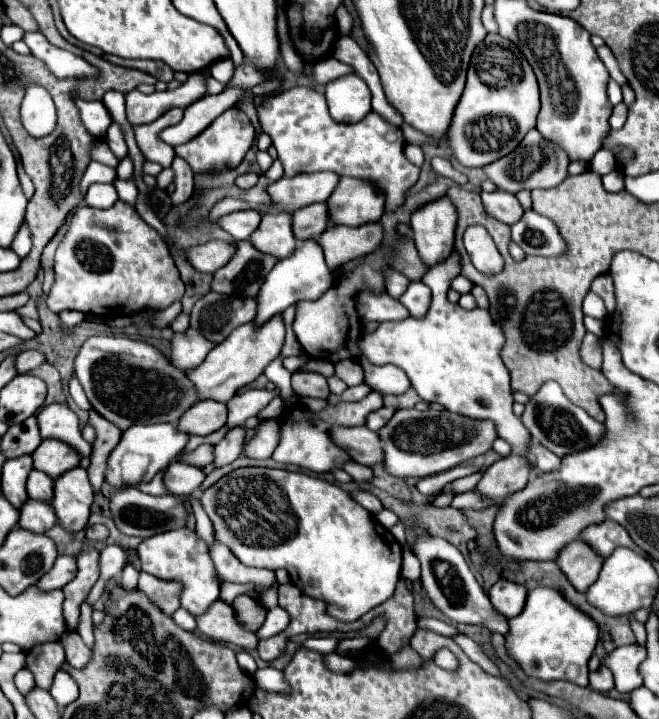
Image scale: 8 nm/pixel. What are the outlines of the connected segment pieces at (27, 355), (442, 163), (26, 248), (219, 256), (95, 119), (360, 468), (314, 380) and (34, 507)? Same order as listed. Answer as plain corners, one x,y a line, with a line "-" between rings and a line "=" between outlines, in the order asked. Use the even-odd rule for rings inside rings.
25,350
17,356
17,370
19,374
25,374
25,372
31,372
33,368
41,366
45,362
45,354
43,352
37,352
37,350
=
433,158
431,166
437,175
449,177
460,185
466,184
468,181
467,177
456,170
446,159
438,160
437,158
=
23,222
23,226
19,228
19,232
15,234
15,240
13,240
13,244
11,244
11,248
21,256
21,258
25,258
29,252
31,252
31,232
29,232
29,226
27,226
27,222
=
211,240
205,246
195,246
185,250
185,258
187,262
203,274
213,274
217,272
223,264
227,264
227,260
235,254
235,246
221,242
221,240
=
79,100
79,112
81,112
81,120
85,128
89,128
91,134
95,134
96,138
104,137
105,132
113,123
111,114
107,112
102,101
=
347,460
347,462
343,464
343,470
345,470
355,482
369,482
371,476
373,476
373,472
369,470
369,466
357,464
357,462
353,462
353,460
=
295,372
291,378
293,392
301,398
327,398
329,396
329,386
327,378
315,372
=
27,500
21,506
21,520
19,526
31,530
31,532
47,532
49,528
53,528
57,524
57,514
51,508
49,502
43,500

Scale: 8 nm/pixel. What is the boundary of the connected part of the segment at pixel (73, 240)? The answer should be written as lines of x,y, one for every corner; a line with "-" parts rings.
125,202
107,210
79,206
67,220
67,234
55,254
55,282
47,296
53,312
77,310
95,316
131,316
145,308
163,310
183,298
185,284
163,238

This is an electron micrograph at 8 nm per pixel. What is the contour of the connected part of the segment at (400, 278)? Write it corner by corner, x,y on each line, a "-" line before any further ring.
389,270
389,272
385,272
385,276
387,276
387,294
393,298
399,298
407,290
409,280
403,274
399,274
397,270

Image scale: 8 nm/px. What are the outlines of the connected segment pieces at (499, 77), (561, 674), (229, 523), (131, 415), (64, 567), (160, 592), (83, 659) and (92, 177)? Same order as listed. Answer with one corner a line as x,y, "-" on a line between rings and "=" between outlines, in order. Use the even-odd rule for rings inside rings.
487,34
473,52
467,86
457,104
447,142
463,166
487,166
519,146
523,136
535,126
539,108
539,84
531,64
511,40
=
541,586
529,592
525,608
519,616
511,618
511,636
507,636
507,648
509,654
521,664
521,668
535,678
541,680
567,680
573,682
577,686
587,686
587,662
597,646
599,640
599,624
587,616
581,608
573,606
559,590
549,588
549,586
=
239,468
207,488
199,502
213,522
215,540
225,544
245,566
259,568
259,536
271,536
271,540
263,540
263,564
275,564
275,570
287,570
290,581
311,598
317,596
327,602
327,610
335,612
337,620
353,622
361,618
367,608
379,606
395,590
401,574
399,542
379,522
373,522
373,516
361,504
351,500
345,490
327,480
311,478
303,472
=
93,336
89,338
77,358
75,358
75,372
77,378
93,406
103,418
119,426
121,432
131,428
133,424
157,424
157,422
179,422
179,418
199,402
199,394
195,384
187,378
185,370
175,368
169,358
157,350
155,346
143,342
143,340
131,340
123,336
=
59,556
55,560
55,566
51,568
51,572
47,572
47,576
43,576
43,580
39,580
39,588
43,590
55,590
65,586
67,582
71,582
77,574
77,564
75,564
75,556
=
141,572
137,588
145,592
151,598
151,602
163,608
163,612
167,614
173,614
181,606
179,596
181,596
183,586
175,580
161,580
161,578
155,578
153,574
=
65,632
61,636
61,644
65,648
67,662
71,662
75,668
83,668
91,656
91,650
85,646
81,636
77,632
=
91,162
89,168
87,168
87,172
83,174
83,180
79,182
79,188
87,190
89,184
93,184
93,182
113,182
115,178
117,178
115,168
103,166
103,164
99,164
99,162

